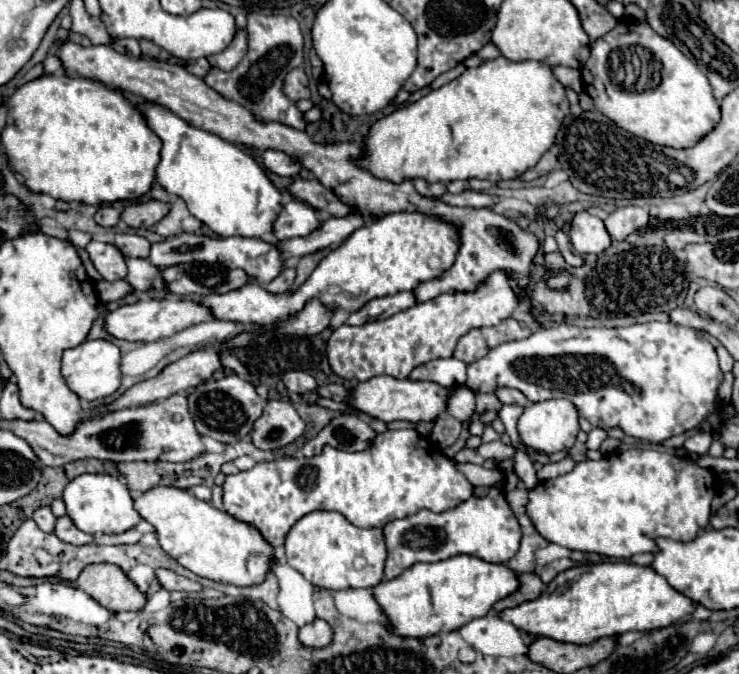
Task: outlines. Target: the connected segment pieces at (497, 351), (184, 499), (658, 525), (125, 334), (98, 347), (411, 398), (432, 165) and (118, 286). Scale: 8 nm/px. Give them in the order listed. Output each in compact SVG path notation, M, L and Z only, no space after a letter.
M642 312L638 316L602 318L603 320L611 322L613 328L578 328L578 326L558 321L554 321L556 326L550 326L550 328L541 328L544 325L540 324L536 330L532 330L532 333L534 332L532 336L528 336L524 340L500 344L500 346L492 348L482 360L476 360L476 362L468 364L468 368L466 368L466 372L468 372L466 388L470 388L472 392L486 392L488 394L488 392L494 392L494 390L498 390L502 386L508 386L508 388L516 388L516 390L524 392L530 402L542 402L542 400L552 400L552 398L566 398L566 400L570 400L578 408L578 414L582 418L586 418L594 428L602 428L602 430L620 428L626 436L634 436L634 438L648 440L648 442L654 442L654 444L662 444L664 440L668 440L672 436L678 436L678 434L682 434L686 430L696 428L710 412L714 412L714 408L716 408L716 390L718 390L718 386L722 382L722 372L718 368L718 358L716 358L714 346L708 340L704 340L702 336L698 336L696 330L673 323L667 312Z
M156 486L136 498L134 508L156 528L164 552L196 576L244 588L262 584L272 568L274 546L266 542L258 528L198 500L190 490Z
M624 450L604 456L598 462L584 460L572 472L540 482L528 494L526 512L536 530L558 546L596 552L614 558L630 558L634 554L658 552L656 538L670 538L678 542L694 540L710 522L710 502L714 498L714 474L700 468L692 460L682 460L668 452L658 450Z
M170 294L162 300L146 298L146 300L138 300L136 304L120 306L114 312L108 312L106 330L112 336L122 338L122 340L130 340L130 342L158 342L162 338L174 336L176 332L180 332L184 328L190 328L190 326L200 324L200 322L210 322L210 320L214 320L214 314L204 304Z
M84 340L76 348L68 348L62 354L62 376L68 388L84 400L102 400L114 394L120 386L120 350L108 340Z
M376 376L366 382L354 386L354 394L350 406L358 412L364 412L372 418L394 422L394 420L408 420L408 422L432 422L442 412L446 412L446 400L450 396L450 388L442 388L434 382L414 382L414 380L398 380L392 376Z
M504 56L484 62L478 68L466 68L456 80L422 96L418 102L394 110L376 120L364 138L366 168L380 180L430 180L452 182L484 178L490 182L518 178L536 166L540 156L554 144L564 116L570 112L564 86L552 76L552 68L538 60L514 62Z
M118 280L118 282L96 282L96 292L100 296L102 302L114 302L120 300L124 296L128 296L130 292L134 292L134 288L130 288L130 284L126 280Z

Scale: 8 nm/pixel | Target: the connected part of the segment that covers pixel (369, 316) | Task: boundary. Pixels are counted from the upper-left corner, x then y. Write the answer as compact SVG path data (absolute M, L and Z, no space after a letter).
M398 292L394 296L374 298L364 308L350 314L346 324L360 326L360 324L366 324L366 322L372 322L372 320L384 320L384 318L390 318L392 314L396 314L396 312L402 312L402 310L414 306L416 302L418 300L416 300L414 292Z

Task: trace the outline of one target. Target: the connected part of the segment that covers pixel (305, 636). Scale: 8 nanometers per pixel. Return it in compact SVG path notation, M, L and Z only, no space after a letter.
M312 620L310 624L304 624L298 632L298 640L306 646L314 646L314 648L324 648L330 644L332 640L332 628L326 620Z

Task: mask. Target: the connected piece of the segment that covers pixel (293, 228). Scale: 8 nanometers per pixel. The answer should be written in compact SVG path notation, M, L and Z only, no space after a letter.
M284 200L282 212L274 220L272 234L276 240L306 236L320 226L316 210L298 200Z

